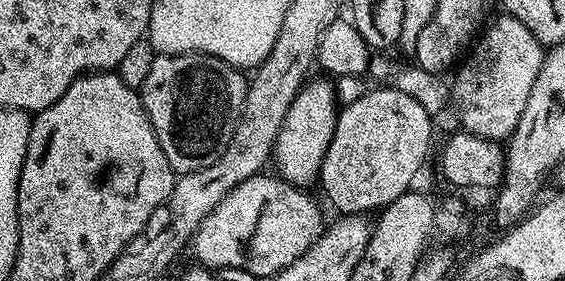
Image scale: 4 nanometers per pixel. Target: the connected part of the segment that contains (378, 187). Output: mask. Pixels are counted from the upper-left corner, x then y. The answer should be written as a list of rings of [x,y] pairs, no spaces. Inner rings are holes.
[[[382,85],[376,88],[380,89],[367,90],[360,99],[339,110],[332,142],[321,163],[319,184],[342,215],[366,215],[386,208],[413,186],[411,183],[428,155],[433,118],[416,99],[393,86]]]

